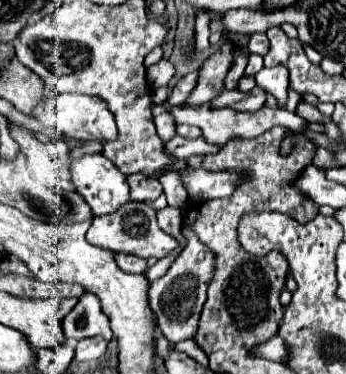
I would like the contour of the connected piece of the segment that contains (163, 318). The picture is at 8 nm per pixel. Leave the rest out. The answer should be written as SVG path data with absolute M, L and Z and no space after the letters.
M186 205L182 209L184 213L184 227L182 233L186 237L186 247L184 251L174 259L174 263L170 265L168 273L164 277L160 277L158 281L154 281L150 285L150 307L156 315L158 327L164 333L164 337L170 343L178 343L178 341L186 341L186 339L194 339L194 333L198 329L198 321L200 321L200 311L202 305L206 301L206 289L208 289L208 281L212 279L212 265L214 265L214 255L210 253L210 249L206 245L202 245L198 241L198 237L190 231L190 223L196 217L192 207Z

